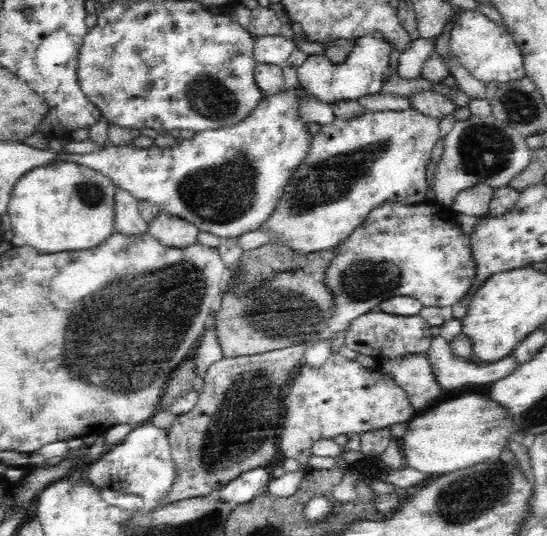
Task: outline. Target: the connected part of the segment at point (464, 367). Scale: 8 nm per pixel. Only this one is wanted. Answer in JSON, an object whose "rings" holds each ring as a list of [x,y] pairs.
{"rings":[[[440,335],[432,338],[426,353],[436,382],[443,392],[452,392],[464,386],[487,388],[496,380],[512,374],[512,371],[520,365],[511,355],[488,364],[476,364],[476,362],[464,360],[454,354],[450,344]]]}

